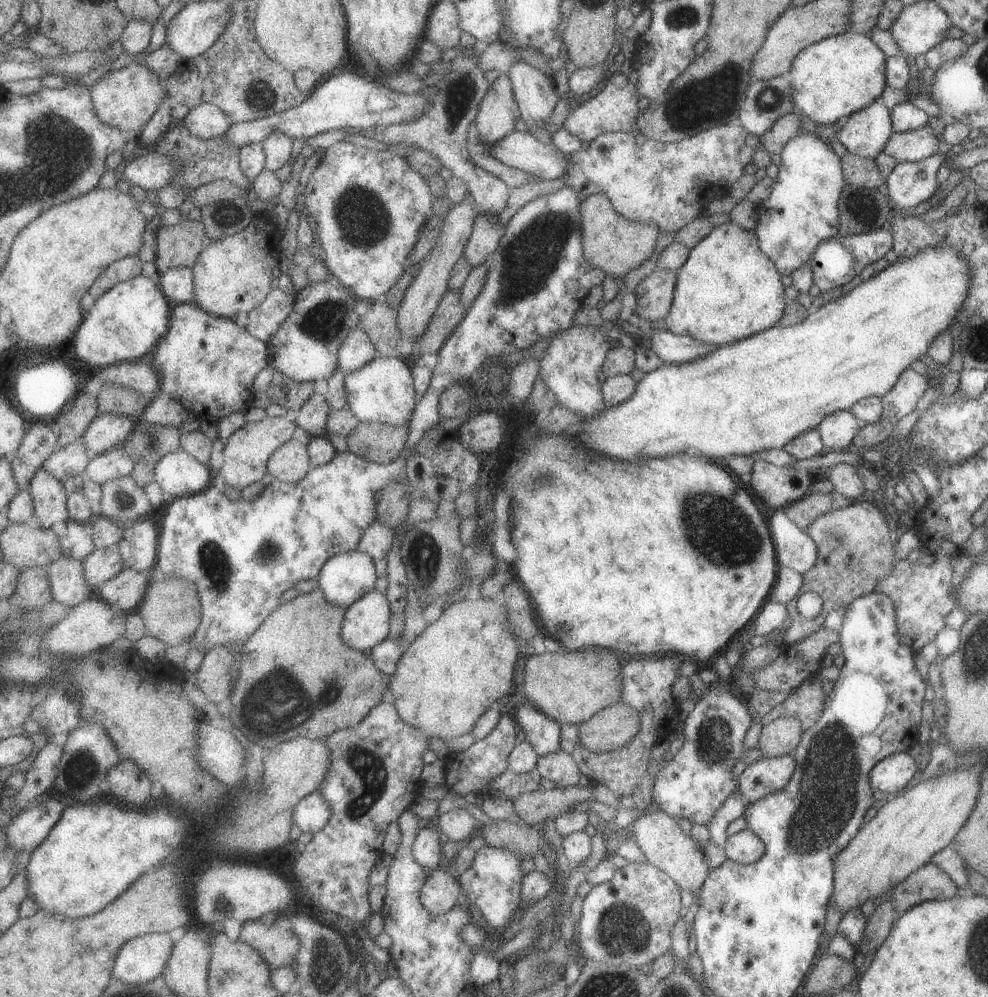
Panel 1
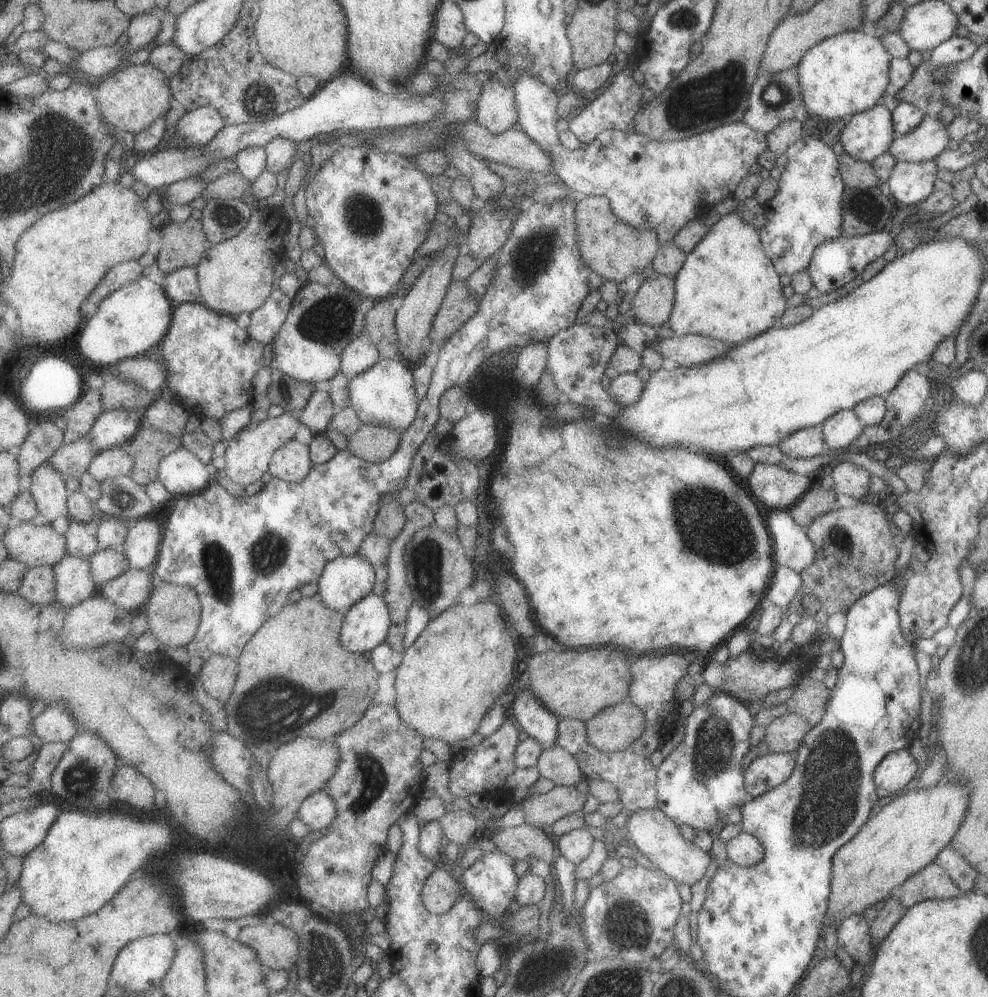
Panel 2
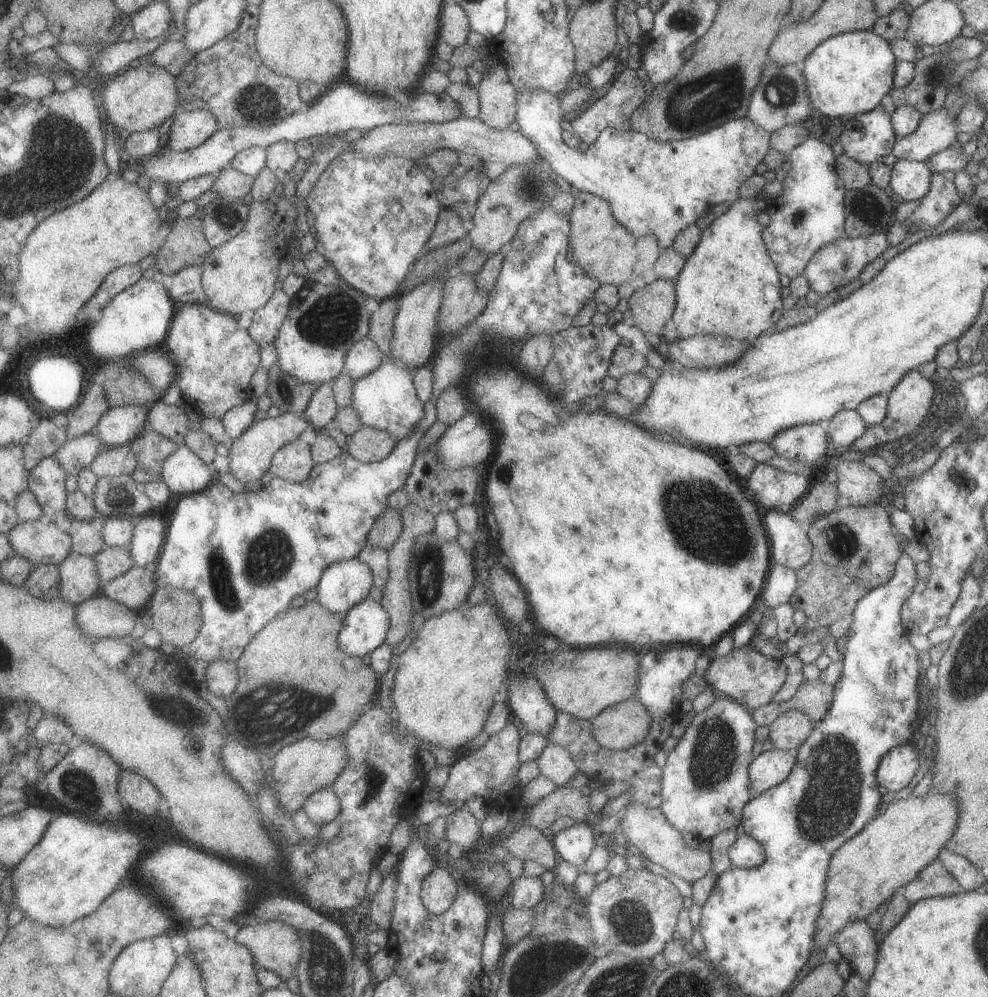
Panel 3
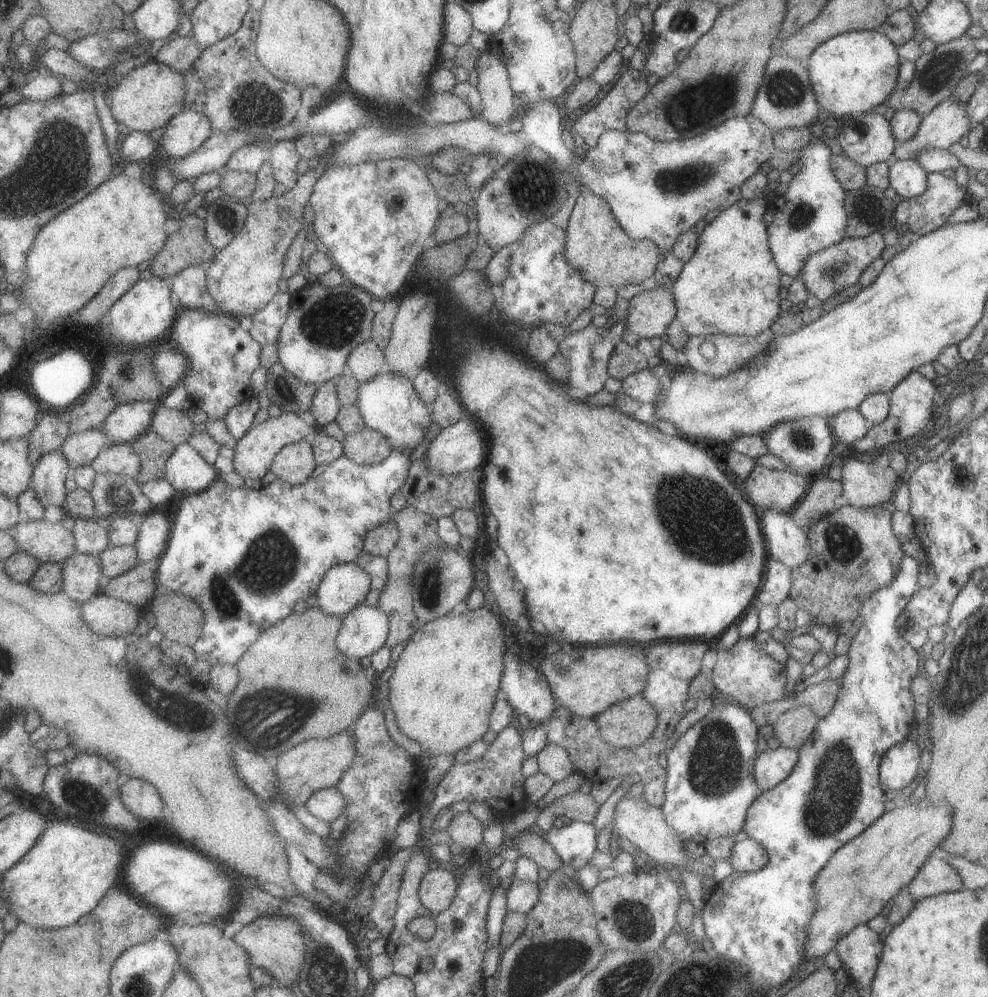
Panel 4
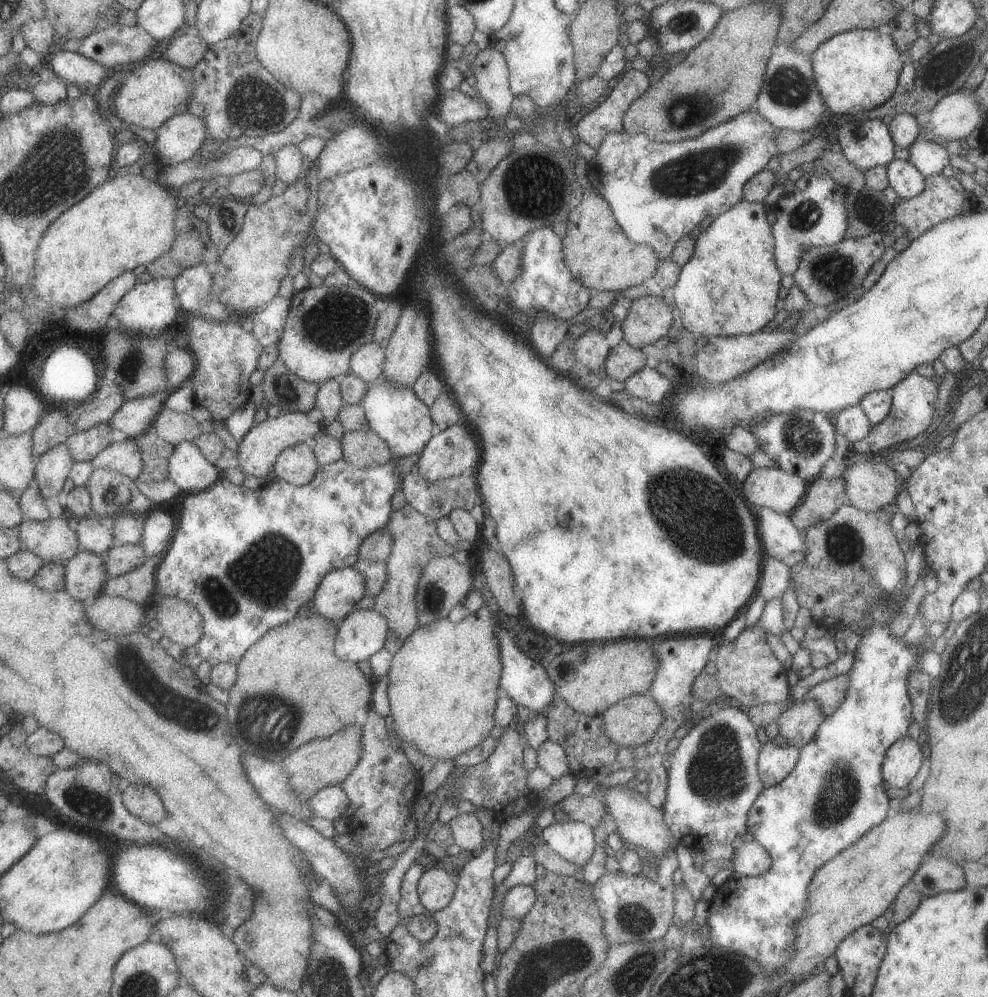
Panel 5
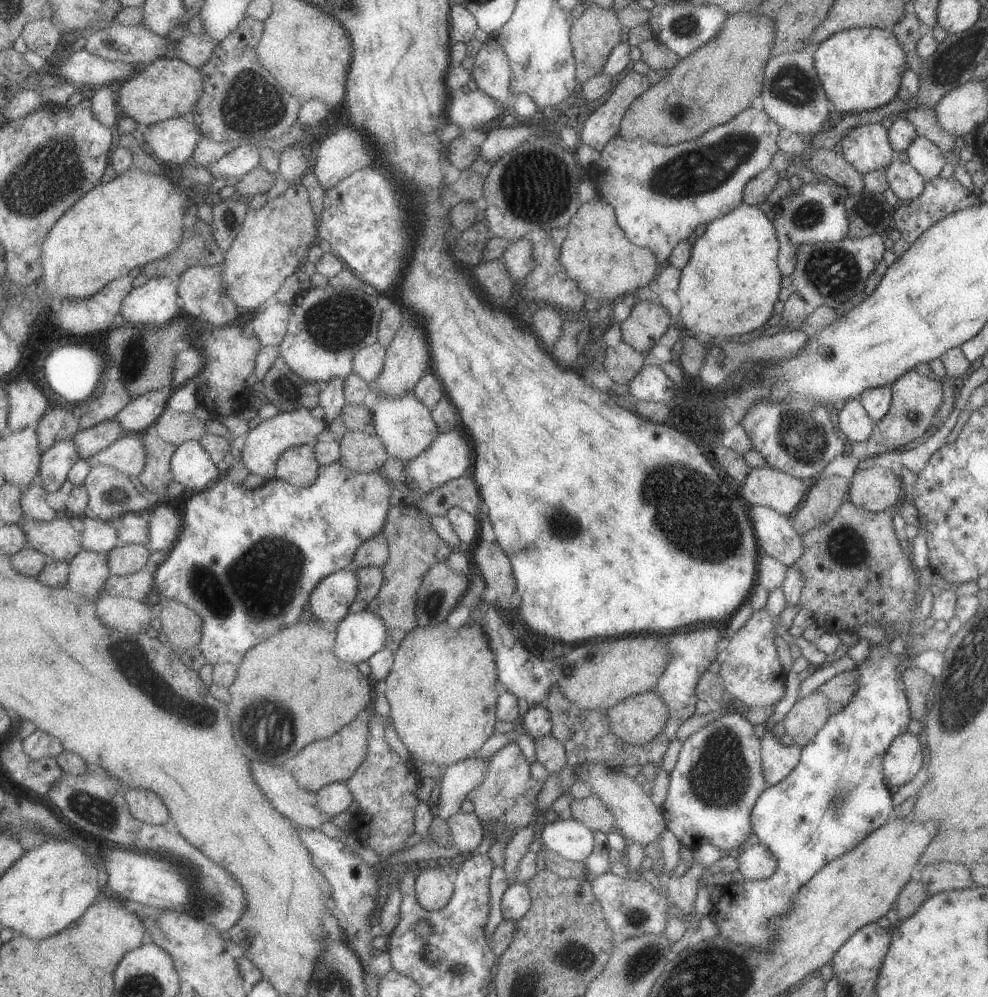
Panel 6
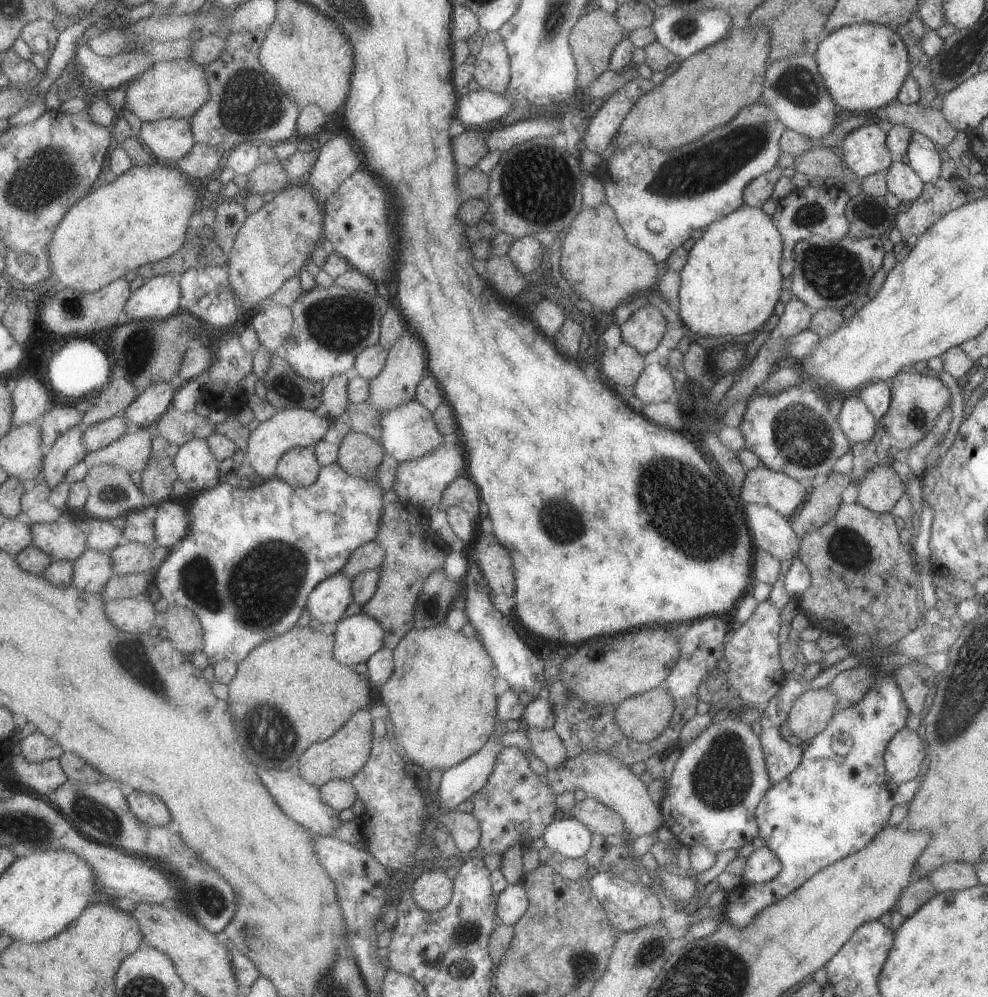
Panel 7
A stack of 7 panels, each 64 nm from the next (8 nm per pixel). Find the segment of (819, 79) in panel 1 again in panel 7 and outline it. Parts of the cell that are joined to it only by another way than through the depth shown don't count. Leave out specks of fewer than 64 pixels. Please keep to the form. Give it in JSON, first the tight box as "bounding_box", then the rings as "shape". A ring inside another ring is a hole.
{"bounding_box":[814,24,910,114],"shape":[[[852,24],[832,30],[818,42],[814,59],[825,88],[838,110],[847,110],[853,114],[869,114],[895,101],[901,85],[910,74],[910,56],[903,39],[897,31],[882,24]]]}

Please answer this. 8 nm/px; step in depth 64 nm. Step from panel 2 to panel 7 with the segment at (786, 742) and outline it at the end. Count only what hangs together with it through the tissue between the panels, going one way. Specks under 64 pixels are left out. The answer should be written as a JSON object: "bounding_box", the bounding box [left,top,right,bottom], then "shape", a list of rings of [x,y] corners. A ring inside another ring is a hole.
{"bounding_box":[786,687,838,746],"shape":[[[827,687],[804,690],[789,709],[786,725],[802,742],[802,746],[817,736],[832,719],[838,698]]]}

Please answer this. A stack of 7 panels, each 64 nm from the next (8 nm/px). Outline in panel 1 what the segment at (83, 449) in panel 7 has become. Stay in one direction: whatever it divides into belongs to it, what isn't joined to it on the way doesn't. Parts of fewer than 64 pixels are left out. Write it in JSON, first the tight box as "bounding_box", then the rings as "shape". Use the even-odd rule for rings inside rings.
{"bounding_box":[29,467,69,528],"shape":[[[41,467],[30,482],[29,490],[32,492],[36,516],[41,526],[51,528],[57,520],[69,520],[69,492],[53,472]]]}

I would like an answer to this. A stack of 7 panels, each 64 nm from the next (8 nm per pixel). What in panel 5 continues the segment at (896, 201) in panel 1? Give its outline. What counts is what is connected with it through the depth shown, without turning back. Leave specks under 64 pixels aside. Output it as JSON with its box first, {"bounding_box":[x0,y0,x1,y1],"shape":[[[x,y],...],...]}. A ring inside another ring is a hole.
{"bounding_box":[885,159,924,200],"shape":[[[892,159],[885,167],[888,186],[894,190],[898,200],[909,200],[923,190],[924,176],[908,160]]]}

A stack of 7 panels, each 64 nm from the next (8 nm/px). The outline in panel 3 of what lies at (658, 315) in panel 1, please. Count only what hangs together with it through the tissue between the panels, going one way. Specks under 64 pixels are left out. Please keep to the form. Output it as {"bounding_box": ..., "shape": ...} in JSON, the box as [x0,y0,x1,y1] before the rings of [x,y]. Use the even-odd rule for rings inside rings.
{"bounding_box":[625,278,674,337],"shape":[[[658,278],[645,284],[628,300],[625,319],[641,333],[648,332],[660,337],[664,335],[674,314],[674,282]]]}

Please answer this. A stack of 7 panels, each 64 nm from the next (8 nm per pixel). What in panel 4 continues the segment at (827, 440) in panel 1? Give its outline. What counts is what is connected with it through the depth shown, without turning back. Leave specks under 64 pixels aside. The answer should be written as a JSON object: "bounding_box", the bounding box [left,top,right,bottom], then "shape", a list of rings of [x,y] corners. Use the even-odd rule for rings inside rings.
{"bounding_box":[831,409,869,447],"shape":[[[846,409],[838,412],[831,420],[831,430],[836,441],[843,442],[847,447],[851,446],[857,439],[862,439],[867,432],[869,425],[866,418],[857,409]]]}

